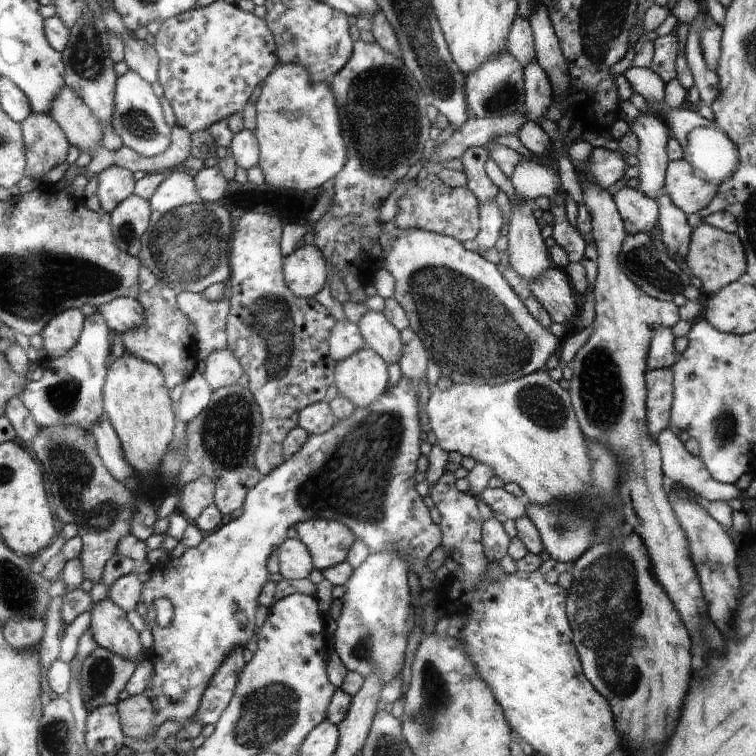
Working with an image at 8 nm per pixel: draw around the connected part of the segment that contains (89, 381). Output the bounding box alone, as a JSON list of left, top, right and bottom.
[22,314,110,433]

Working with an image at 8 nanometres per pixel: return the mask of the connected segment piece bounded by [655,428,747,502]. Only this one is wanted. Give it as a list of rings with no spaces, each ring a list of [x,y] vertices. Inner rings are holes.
[[[666,428],[655,440],[662,452],[664,479],[671,484],[676,483],[682,488],[690,490],[696,497],[704,502],[728,501],[736,498],[746,499],[747,492],[740,491],[735,484],[720,483],[710,476],[709,471],[704,467],[702,460],[686,450],[684,444],[676,437],[669,428]]]

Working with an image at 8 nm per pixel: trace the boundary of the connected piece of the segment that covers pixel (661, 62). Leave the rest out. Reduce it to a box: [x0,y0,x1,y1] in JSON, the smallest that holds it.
[650,27,678,85]

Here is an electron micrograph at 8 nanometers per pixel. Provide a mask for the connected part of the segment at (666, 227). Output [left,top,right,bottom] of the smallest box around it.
[656,192,693,262]

